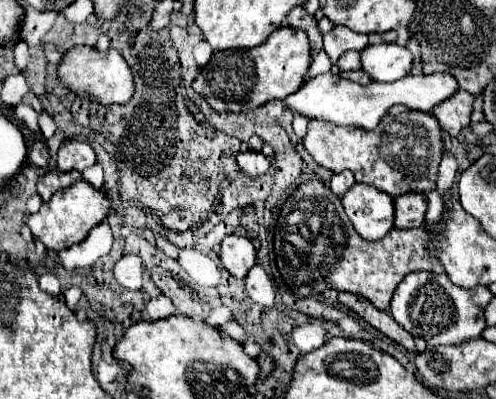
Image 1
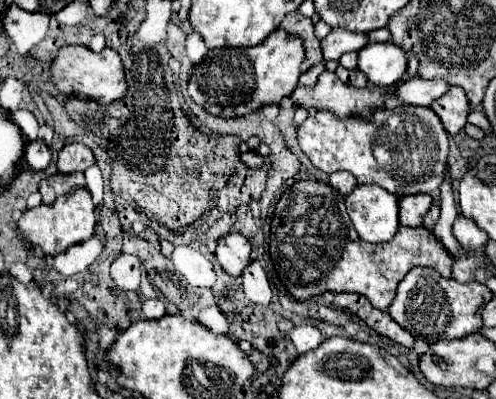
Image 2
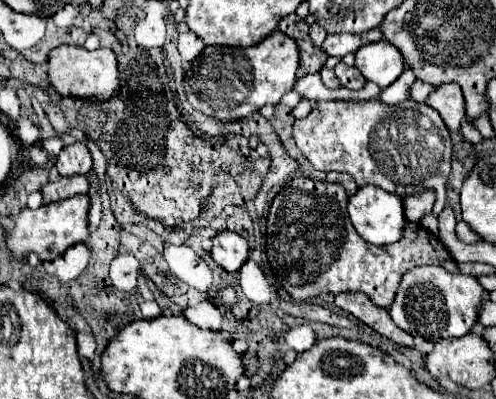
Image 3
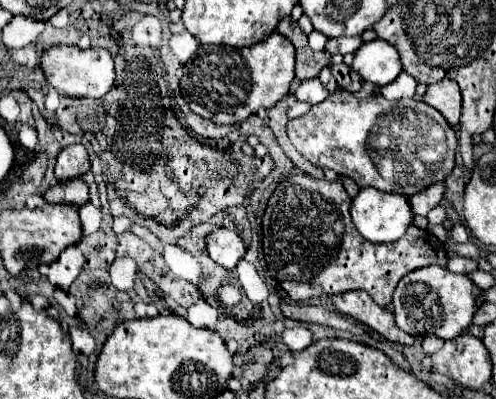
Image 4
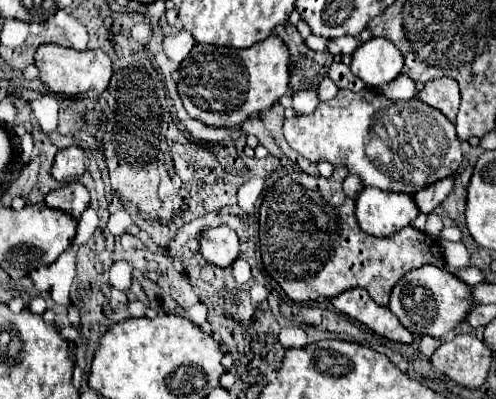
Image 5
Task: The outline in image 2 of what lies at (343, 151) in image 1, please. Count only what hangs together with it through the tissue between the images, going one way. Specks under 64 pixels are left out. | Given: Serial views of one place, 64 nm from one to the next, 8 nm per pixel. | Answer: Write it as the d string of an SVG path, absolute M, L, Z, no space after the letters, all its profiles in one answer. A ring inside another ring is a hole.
M400 106L394 110L378 108L370 120L362 116L338 118L328 110L314 110L296 130L298 144L310 162L330 174L348 170L356 176L358 184L376 184L390 194L402 198L408 194L432 194L440 202L440 186L446 176L448 164L448 134L434 110L424 106ZM382 128L382 162L374 158L376 134Z

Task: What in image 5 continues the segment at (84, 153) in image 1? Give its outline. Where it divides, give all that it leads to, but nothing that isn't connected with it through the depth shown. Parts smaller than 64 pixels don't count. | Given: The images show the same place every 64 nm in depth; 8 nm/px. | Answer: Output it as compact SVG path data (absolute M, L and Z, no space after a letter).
M70 146L66 150L60 150L54 158L54 166L52 166L52 178L58 182L72 182L76 178L80 178L86 172L84 166L84 154L80 146Z

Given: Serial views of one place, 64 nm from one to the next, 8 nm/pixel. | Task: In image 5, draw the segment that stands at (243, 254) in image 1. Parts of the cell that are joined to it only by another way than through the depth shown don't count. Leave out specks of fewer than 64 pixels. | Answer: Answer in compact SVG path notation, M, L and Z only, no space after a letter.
M228 226L206 228L200 232L200 254L206 262L228 268L238 258L238 236Z

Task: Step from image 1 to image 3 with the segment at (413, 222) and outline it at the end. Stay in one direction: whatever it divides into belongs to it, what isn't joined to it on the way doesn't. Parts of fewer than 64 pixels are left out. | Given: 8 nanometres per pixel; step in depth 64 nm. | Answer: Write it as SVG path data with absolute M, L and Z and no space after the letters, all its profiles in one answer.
M424 190L420 194L412 194L404 198L404 208L406 208L406 218L408 222L418 222L422 220L426 214L432 212L436 200L436 192L434 190Z

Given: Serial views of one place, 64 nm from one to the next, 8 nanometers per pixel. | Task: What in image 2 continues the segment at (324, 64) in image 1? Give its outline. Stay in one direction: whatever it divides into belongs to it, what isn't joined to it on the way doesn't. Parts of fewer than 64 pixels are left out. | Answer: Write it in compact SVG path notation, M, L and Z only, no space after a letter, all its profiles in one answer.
M322 62L320 66L306 70L306 72L300 76L300 84L302 84L302 86L314 86L316 80L318 80L318 76L320 76L320 72L322 72L324 68L326 68L326 66L324 66L324 62Z

